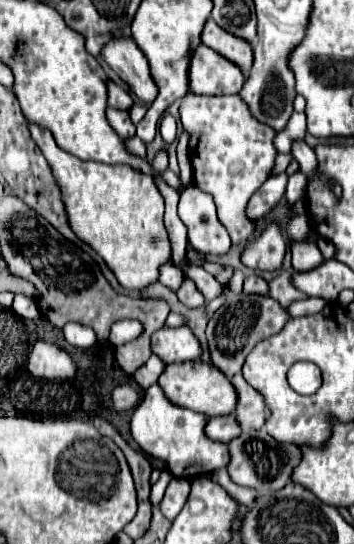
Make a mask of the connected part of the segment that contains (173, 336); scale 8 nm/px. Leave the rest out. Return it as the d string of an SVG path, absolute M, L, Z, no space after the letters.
M162 327L152 333L152 353L164 363L190 361L200 357L200 343L184 327Z

